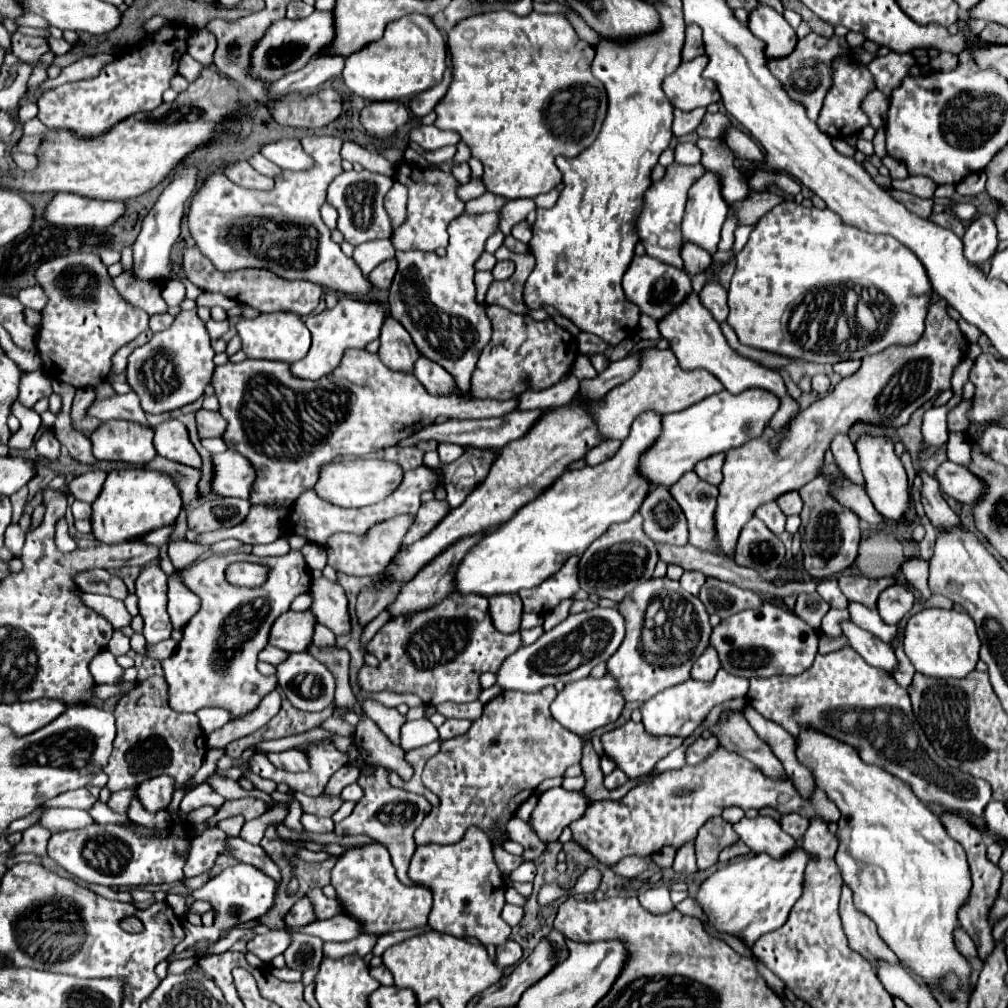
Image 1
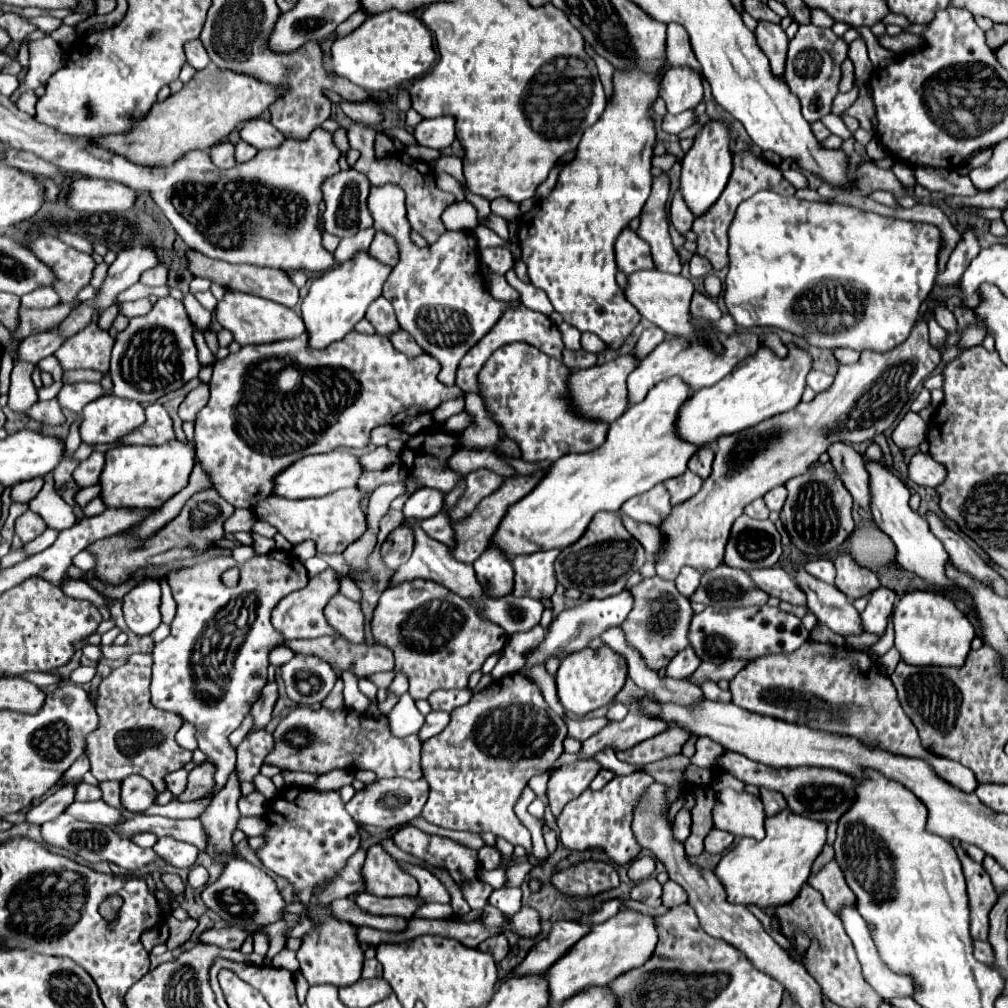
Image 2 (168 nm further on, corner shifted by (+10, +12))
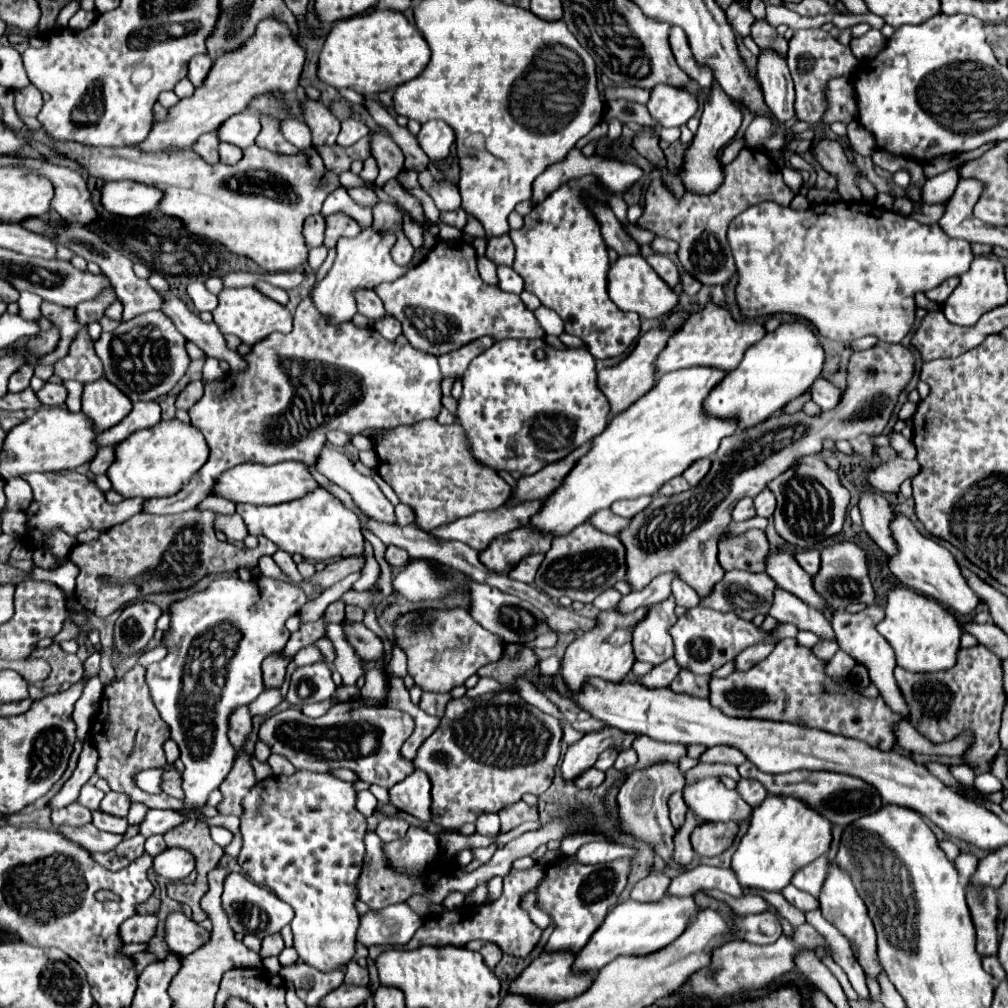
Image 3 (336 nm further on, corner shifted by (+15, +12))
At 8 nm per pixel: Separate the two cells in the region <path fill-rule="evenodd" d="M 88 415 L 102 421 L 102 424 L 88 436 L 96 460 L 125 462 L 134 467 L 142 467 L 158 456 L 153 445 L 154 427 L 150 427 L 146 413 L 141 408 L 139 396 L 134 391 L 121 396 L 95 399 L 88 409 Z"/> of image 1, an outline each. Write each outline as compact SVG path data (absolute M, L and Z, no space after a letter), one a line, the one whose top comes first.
M134 391L129 394L110 396L105 399L95 399L88 409L88 415L98 418L102 422L108 420L126 420L131 423L141 424L150 427L149 421L139 396Z
M108 420L102 422L88 438L96 460L142 467L158 456L153 445L154 427L126 420Z

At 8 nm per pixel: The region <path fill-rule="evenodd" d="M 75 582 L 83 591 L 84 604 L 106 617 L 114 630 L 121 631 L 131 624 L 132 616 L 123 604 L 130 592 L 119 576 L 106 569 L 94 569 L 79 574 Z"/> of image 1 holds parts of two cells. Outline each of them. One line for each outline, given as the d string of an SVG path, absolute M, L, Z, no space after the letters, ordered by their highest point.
M106 569L83 572L78 575L75 582L84 593L107 595L122 601L130 594L125 582Z
M82 593L81 598L87 607L94 608L95 612L106 617L114 630L120 630L131 624L132 616L125 608L122 600L107 597L107 595Z

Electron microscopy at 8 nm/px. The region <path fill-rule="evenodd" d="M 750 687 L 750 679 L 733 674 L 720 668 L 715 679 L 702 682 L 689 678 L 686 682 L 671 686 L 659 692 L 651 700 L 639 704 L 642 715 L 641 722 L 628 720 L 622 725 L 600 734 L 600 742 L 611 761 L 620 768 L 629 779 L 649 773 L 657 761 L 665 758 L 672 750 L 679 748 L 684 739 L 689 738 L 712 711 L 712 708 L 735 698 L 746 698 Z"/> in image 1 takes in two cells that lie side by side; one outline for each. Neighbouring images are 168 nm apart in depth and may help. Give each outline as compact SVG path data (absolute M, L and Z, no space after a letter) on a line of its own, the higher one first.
M720 668L715 679L711 682L702 682L689 678L686 682L671 686L659 692L651 700L639 704L642 723L652 735L675 736L689 738L712 711L712 708L735 698L746 698L750 687L750 679L733 674Z
M628 720L614 730L601 732L600 742L604 755L616 764L616 768L620 768L629 779L638 779L639 776L649 773L657 761L665 758L672 750L679 748L684 743L684 739L675 736L652 735L647 732L642 721Z

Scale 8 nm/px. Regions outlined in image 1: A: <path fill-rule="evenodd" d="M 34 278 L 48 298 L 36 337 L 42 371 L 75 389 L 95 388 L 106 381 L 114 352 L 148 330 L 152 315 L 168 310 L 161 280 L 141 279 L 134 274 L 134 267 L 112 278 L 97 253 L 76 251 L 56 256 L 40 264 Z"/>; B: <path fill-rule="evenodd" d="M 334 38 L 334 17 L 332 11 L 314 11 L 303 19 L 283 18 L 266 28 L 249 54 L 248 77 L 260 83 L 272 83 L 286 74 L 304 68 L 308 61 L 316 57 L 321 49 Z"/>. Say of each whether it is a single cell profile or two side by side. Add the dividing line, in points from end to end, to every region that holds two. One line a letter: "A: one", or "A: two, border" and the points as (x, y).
A: two, border (113, 278), (112, 284), (114, 287), (126, 299), (140, 307), (150, 316)
B: one

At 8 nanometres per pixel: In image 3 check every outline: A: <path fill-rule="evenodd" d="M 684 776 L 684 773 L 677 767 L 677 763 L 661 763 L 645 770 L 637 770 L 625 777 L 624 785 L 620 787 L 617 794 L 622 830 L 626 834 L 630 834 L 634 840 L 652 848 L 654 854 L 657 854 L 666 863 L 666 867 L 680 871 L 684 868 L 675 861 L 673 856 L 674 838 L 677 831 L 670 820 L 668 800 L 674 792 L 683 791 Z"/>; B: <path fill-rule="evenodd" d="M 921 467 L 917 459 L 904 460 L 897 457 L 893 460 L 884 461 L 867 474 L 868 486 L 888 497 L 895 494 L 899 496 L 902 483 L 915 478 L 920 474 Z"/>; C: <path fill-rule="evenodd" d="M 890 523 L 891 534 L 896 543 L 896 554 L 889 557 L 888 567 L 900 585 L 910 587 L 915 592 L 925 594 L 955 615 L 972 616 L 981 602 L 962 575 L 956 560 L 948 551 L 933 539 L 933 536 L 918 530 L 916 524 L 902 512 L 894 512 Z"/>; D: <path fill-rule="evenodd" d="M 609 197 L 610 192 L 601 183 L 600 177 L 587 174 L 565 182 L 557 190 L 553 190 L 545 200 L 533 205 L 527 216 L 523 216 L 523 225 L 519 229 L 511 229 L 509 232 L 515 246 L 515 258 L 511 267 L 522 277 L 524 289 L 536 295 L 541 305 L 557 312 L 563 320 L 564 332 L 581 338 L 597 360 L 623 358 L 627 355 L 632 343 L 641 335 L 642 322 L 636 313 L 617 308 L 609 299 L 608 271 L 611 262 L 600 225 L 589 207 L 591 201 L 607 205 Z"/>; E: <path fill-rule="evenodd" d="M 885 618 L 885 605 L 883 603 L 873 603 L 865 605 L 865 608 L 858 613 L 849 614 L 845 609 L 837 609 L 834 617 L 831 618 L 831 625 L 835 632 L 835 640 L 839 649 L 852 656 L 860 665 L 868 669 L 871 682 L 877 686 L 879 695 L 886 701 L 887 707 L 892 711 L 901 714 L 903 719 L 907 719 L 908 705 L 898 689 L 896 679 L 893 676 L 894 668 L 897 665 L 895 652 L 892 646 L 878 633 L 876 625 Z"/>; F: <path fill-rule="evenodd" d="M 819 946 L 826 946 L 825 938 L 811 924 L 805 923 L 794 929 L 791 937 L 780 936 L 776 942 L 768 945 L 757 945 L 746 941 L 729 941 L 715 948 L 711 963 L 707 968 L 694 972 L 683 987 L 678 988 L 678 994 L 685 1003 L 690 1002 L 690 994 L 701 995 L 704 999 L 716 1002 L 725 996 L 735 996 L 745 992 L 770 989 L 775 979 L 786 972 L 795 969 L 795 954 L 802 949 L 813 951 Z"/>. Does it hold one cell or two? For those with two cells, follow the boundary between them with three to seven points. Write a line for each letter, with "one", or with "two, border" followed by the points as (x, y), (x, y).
A: one
B: one
C: one
D: one
E: one
F: one

